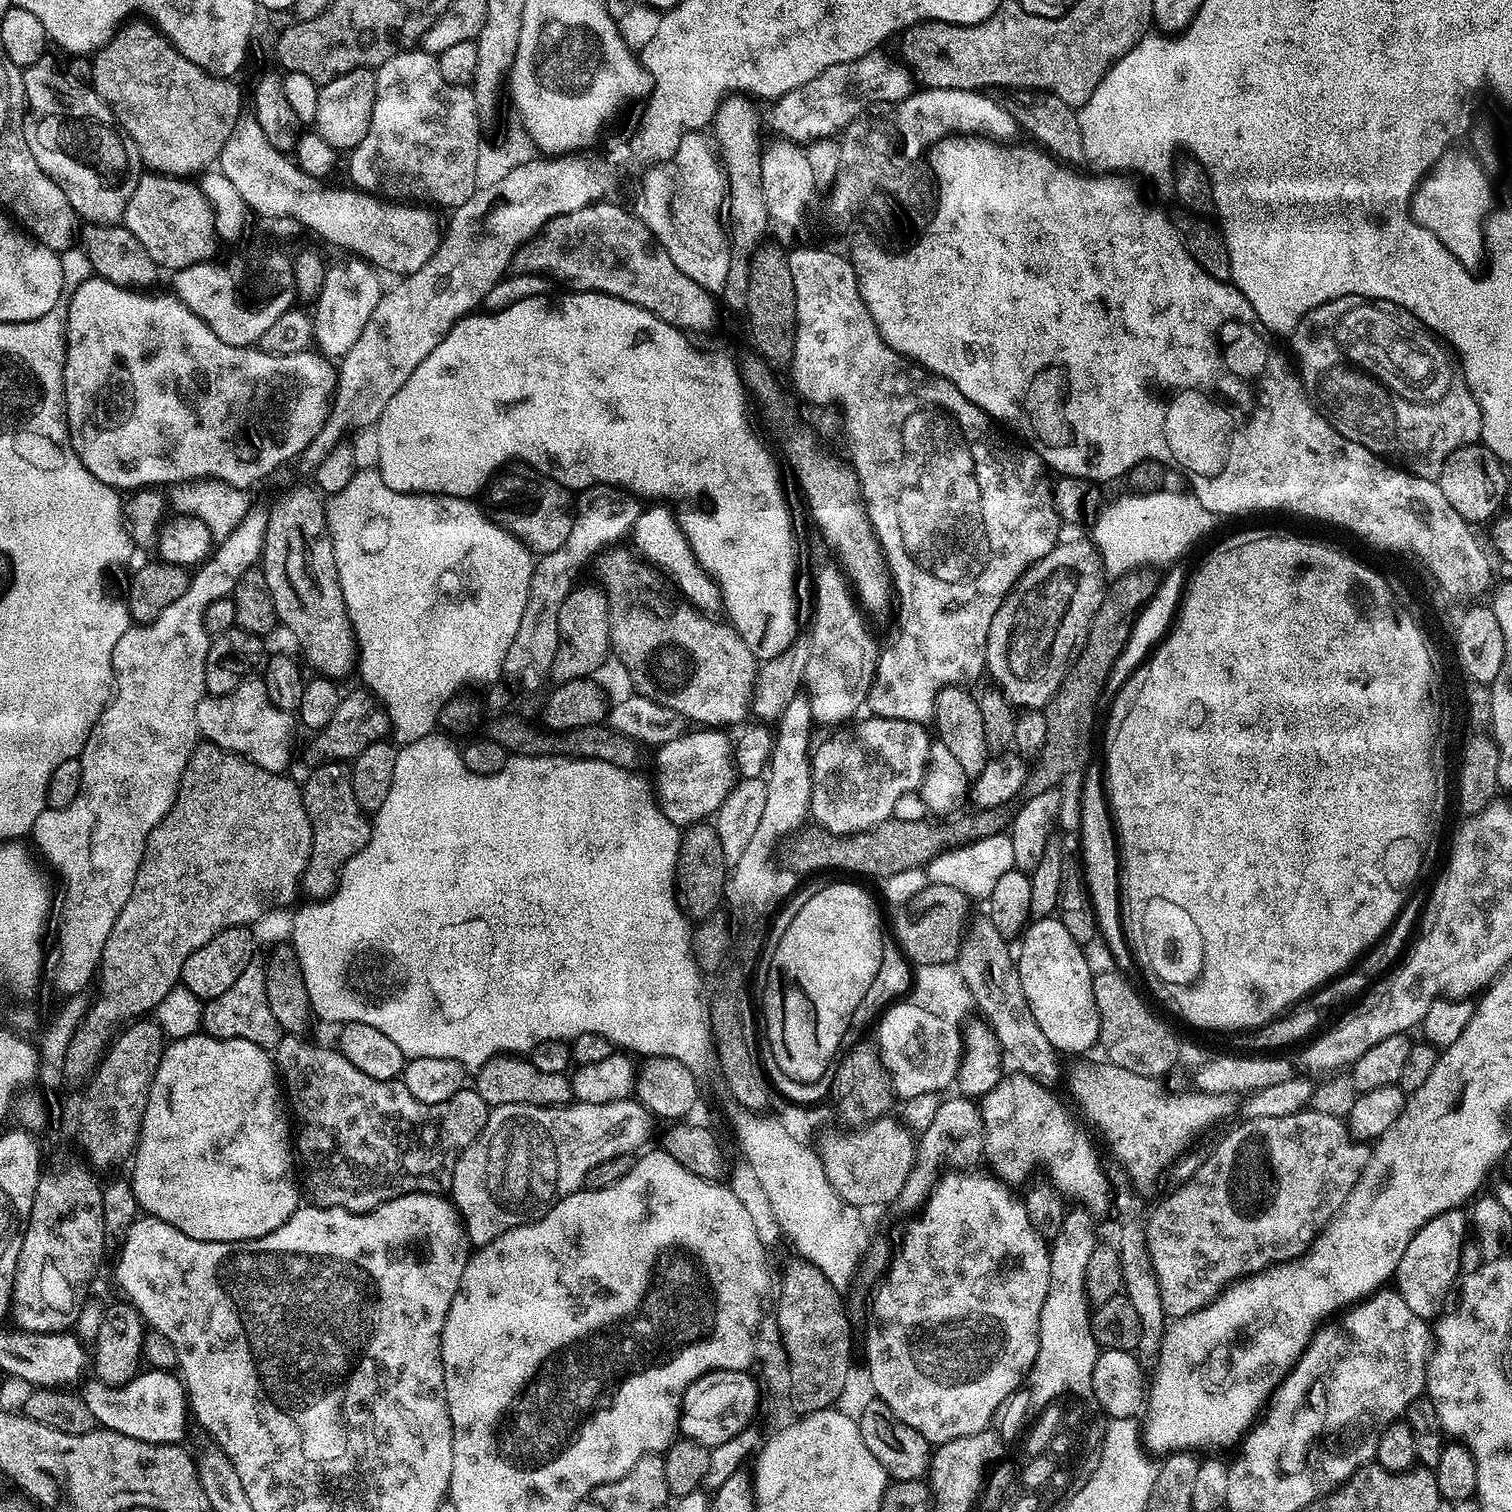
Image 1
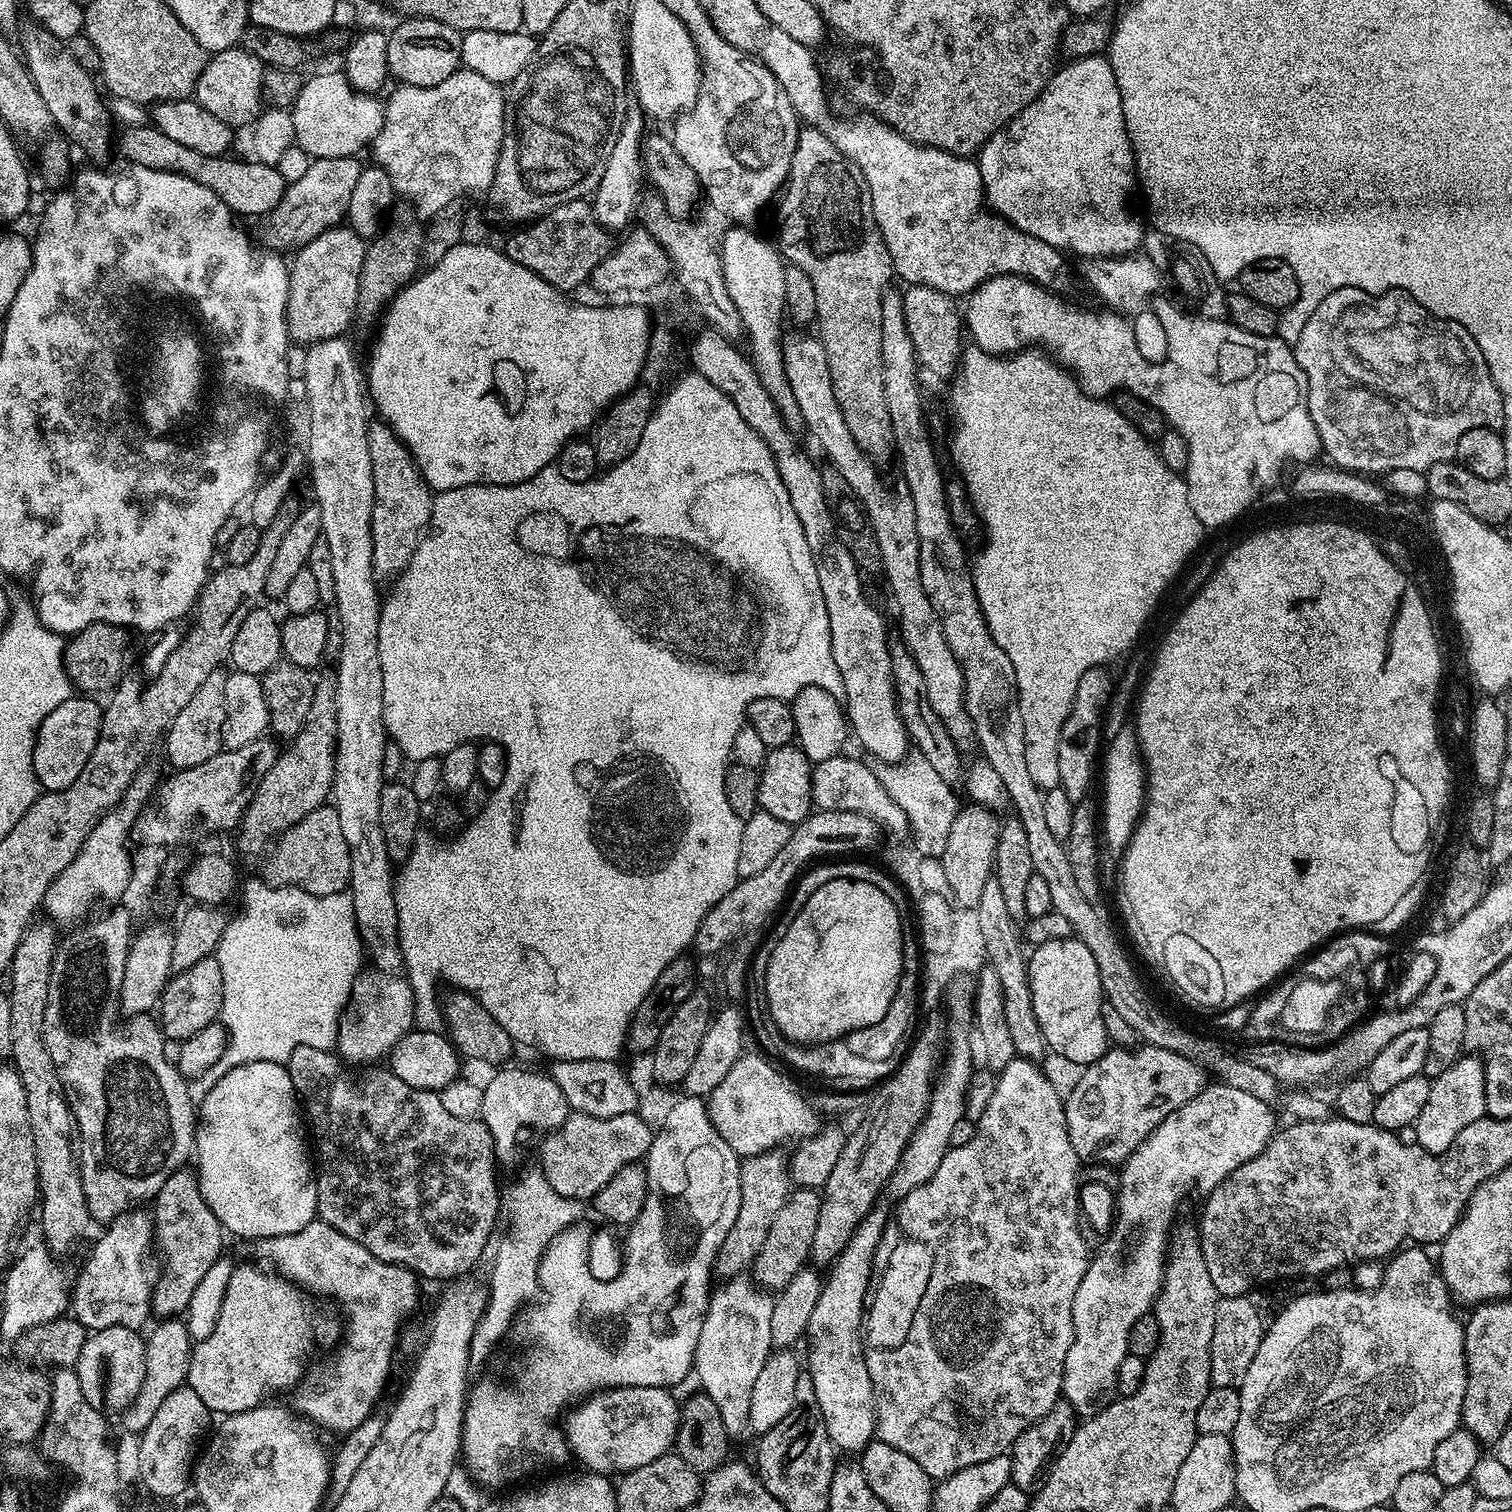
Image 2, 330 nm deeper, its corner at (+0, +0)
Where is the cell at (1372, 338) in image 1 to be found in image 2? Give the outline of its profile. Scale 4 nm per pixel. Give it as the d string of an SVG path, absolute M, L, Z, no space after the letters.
M1343 288L1342 290L1334 290L1334 294L1330 294L1318 306L1318 310L1314 310L1314 314L1310 314L1308 320L1303 321L1299 325L1300 337L1297 338L1296 344L1294 340L1294 351L1296 353L1296 361L1298 366L1302 366L1302 370L1306 374L1306 382L1308 383L1308 409L1310 410L1310 418L1314 422L1314 426L1320 435L1320 447L1323 455L1329 456L1331 463L1337 468L1344 468L1347 472L1359 472L1361 474L1387 474L1395 470L1414 470L1415 472L1427 473L1430 466L1438 466L1438 462L1446 462L1447 460L1456 460L1456 451L1458 450L1458 442L1462 438L1462 434L1467 434L1469 430L1478 430L1479 428L1503 429L1504 426L1504 395L1498 390L1498 386L1490 386L1490 402L1484 400L1474 400L1472 406L1466 408L1466 420L1464 424L1458 426L1458 422L1452 422L1452 418L1448 422L1444 422L1442 418L1436 416L1426 416L1426 400L1422 400L1420 392L1428 392L1430 388L1440 388L1440 370L1454 370L1454 366L1462 364L1464 358L1482 358L1482 350L1478 350L1478 342L1474 338L1470 338L1470 334L1462 325L1453 320L1443 320L1433 314L1431 308L1420 304L1416 301L1415 295L1399 290L1395 292L1367 292L1366 290L1358 290L1357 288Z

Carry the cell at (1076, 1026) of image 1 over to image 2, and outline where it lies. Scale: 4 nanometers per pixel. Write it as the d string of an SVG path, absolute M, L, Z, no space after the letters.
M1075 938L1042 942L1031 951L1032 954L1030 952L1027 957L1030 998L1033 1000L1034 1016L1044 1036L1047 1051L1062 1054L1063 1057L1085 1066L1092 1064L1102 1058L1110 1047L1106 1026L1102 1022L1102 1006L1106 1001L1104 992L1100 989L1100 975L1094 962L1094 954L1090 954L1086 945Z

